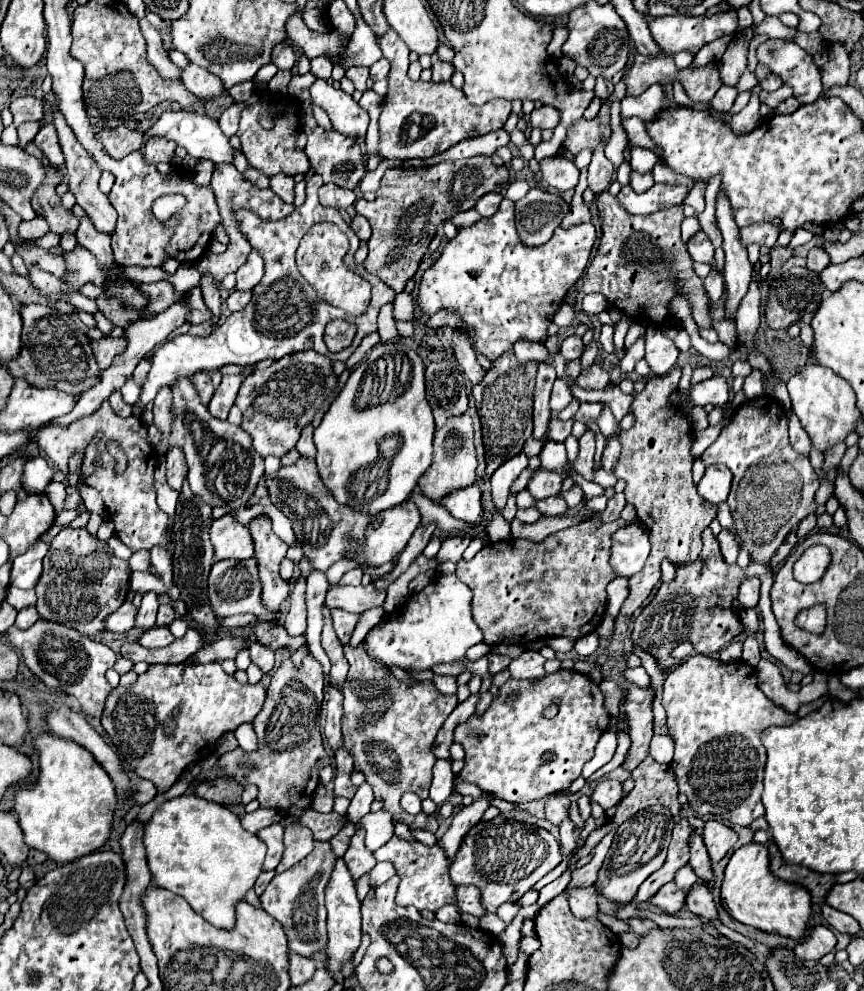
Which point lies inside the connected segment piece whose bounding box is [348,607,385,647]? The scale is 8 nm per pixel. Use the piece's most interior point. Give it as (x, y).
(368, 619)

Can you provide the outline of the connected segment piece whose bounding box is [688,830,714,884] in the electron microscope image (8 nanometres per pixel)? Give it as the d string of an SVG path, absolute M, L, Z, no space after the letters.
M694 830L694 836L690 836L690 862L688 862L700 880L712 884L712 870L710 870L710 856L706 852L704 840L700 836L700 830Z

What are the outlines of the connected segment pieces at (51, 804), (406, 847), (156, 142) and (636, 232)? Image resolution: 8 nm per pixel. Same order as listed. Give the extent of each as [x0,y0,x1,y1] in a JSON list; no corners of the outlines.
[[14,734,116,864],[374,836,454,912],[142,138,176,166],[582,190,712,328]]

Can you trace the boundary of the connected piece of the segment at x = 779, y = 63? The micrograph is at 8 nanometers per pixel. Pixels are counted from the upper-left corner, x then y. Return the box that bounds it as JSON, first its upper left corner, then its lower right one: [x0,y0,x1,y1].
[756,38,822,104]

